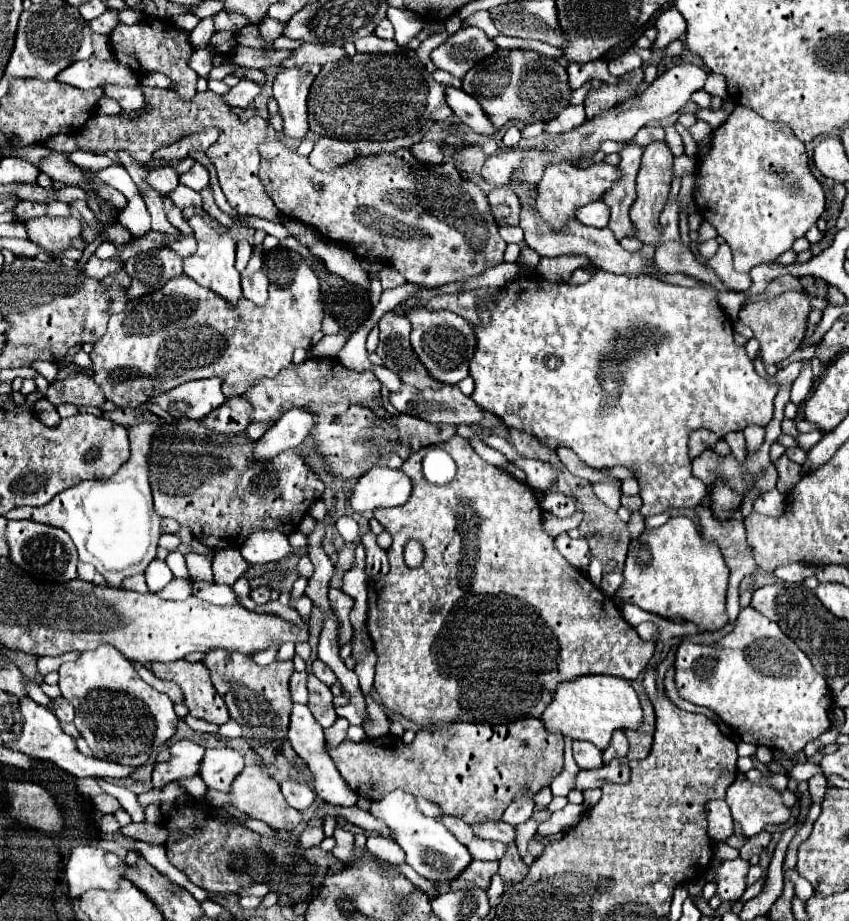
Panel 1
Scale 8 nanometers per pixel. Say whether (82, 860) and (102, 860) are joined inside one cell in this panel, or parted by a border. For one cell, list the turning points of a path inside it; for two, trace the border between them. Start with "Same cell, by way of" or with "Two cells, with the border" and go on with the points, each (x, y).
Same cell, by way of (92, 860)

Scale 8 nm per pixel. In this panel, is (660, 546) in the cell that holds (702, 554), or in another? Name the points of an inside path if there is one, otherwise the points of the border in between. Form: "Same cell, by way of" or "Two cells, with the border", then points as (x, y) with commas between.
Same cell, by way of (668, 553)

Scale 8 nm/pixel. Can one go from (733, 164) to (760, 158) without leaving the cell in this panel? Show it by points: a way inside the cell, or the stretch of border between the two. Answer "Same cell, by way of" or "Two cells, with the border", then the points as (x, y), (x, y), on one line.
Same cell, by way of (746, 164)

